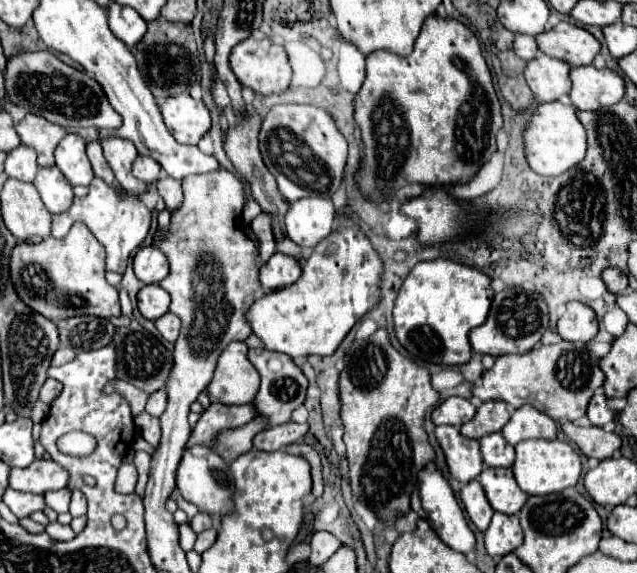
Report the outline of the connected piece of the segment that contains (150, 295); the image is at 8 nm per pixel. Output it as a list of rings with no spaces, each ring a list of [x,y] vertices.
[[[159,284],[143,286],[137,294],[137,302],[139,302],[139,312],[147,320],[157,320],[169,308],[169,294]]]

